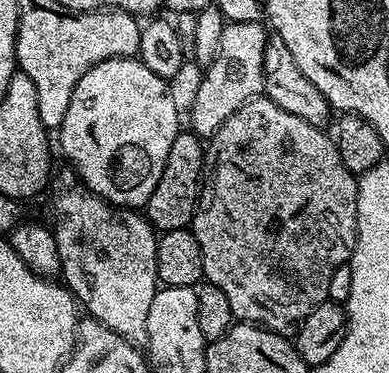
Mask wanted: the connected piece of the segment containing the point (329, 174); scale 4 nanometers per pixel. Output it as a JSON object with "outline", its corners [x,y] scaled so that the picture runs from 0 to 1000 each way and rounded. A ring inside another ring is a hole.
{"outline":[[[684,257],[653,260],[617,298],[599,303],[545,370],[545,461],[535,475],[535,493],[522,504],[509,534],[509,560],[499,568],[494,619],[504,630],[504,651],[514,651],[514,684],[524,694],[519,718],[522,745],[537,761],[566,769],[586,815],[596,820],[604,853],[614,863],[668,871],[676,882],[697,882],[722,903],[746,909],[763,895],[769,877],[823,823],[843,799],[843,759],[853,759],[853,735],[864,716],[892,708],[910,681],[910,654],[920,638],[920,568],[915,534],[920,531],[920,475],[884,448],[884,426],[874,426],[874,405],[861,370],[835,343],[792,330],[699,276]]]}

